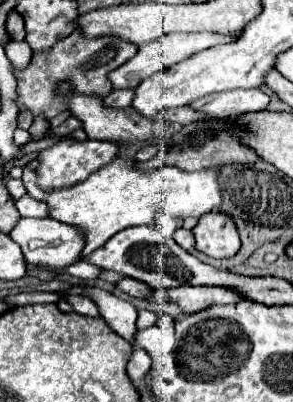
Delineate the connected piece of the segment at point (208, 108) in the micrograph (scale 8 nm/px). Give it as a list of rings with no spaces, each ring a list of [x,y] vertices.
[[[233,89],[207,95],[205,99],[197,99],[197,103],[191,103],[193,109],[203,111],[211,117],[229,117],[249,111],[263,111],[267,105],[269,95],[261,89]]]

